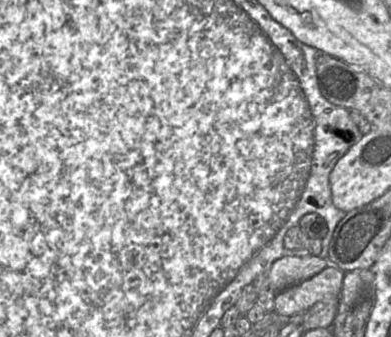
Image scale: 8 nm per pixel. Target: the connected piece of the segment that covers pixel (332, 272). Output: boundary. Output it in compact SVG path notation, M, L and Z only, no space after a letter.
M328 266L311 278L276 292L274 312L293 316L326 298L339 298L344 275L338 267Z

